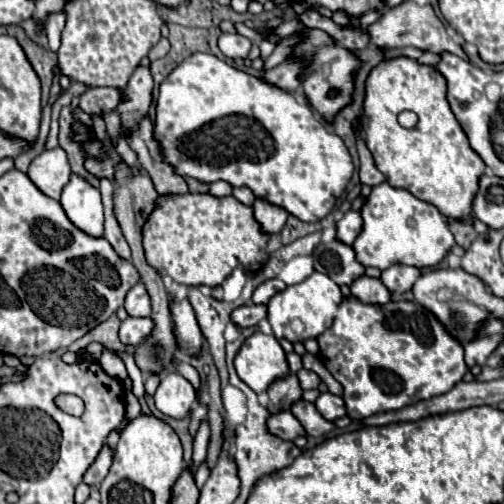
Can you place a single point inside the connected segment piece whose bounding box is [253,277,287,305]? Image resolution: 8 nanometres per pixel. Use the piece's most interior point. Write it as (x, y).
(267, 289)

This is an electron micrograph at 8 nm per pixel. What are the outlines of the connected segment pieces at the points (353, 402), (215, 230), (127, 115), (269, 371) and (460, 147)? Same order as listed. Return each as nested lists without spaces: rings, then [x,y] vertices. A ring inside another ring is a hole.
[[[353,295],[343,297],[333,325],[317,343],[319,359],[343,385],[347,415],[355,421],[447,393],[467,373],[463,345],[415,301],[365,305]]]
[[[171,195],[159,197],[157,209],[151,213],[149,221],[143,229],[143,247],[149,265],[159,271],[165,271],[173,281],[185,285],[221,285],[221,281],[233,273],[239,263],[245,263],[257,269],[265,261],[265,253],[261,251],[269,241],[269,235],[261,233],[259,223],[253,219],[253,207],[241,205],[235,197],[211,197],[211,195]]]
[[[139,65],[125,89],[125,101],[117,105],[117,113],[121,115],[123,129],[135,129],[137,121],[143,115],[147,115],[151,105],[151,91],[153,91],[151,69]]]
[[[253,333],[241,345],[235,357],[235,369],[241,381],[245,381],[255,393],[265,391],[275,379],[289,373],[285,351],[273,335]]]
[[[411,57],[385,59],[371,69],[365,81],[365,117],[361,117],[361,129],[375,165],[387,177],[389,185],[407,189],[417,199],[435,205],[447,217],[469,219],[477,181],[485,171],[485,163],[471,149],[445,93],[447,81],[435,67],[423,65]],[[405,109],[419,117],[413,129],[405,129],[397,121],[397,115]]]

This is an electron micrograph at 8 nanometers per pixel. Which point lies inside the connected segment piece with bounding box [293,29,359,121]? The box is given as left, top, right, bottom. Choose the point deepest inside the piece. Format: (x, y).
(328, 88)

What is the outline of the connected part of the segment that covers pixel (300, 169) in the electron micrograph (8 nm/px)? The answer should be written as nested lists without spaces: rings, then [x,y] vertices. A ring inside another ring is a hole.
[[[193,53],[193,57],[187,57],[185,61],[181,61],[181,65],[177,65],[167,79],[159,85],[159,97],[157,97],[157,105],[155,105],[155,127],[153,127],[153,137],[159,143],[161,149],[161,157],[167,165],[173,167],[173,171],[181,177],[193,177],[199,183],[215,183],[215,181],[227,181],[231,187],[249,187],[253,191],[253,195],[257,199],[265,199],[271,205],[283,207],[289,215],[295,215],[301,221],[307,223],[317,223],[321,219],[325,219],[331,209],[335,207],[337,199],[341,197],[341,193],[345,191],[351,175],[353,175],[353,163],[351,163],[351,155],[343,143],[343,139],[339,135],[335,135],[335,131],[325,125],[321,121],[321,117],[317,117],[317,113],[313,113],[309,109],[307,103],[301,103],[295,99],[293,93],[285,91],[285,89],[277,89],[277,85],[269,85],[267,81],[261,81],[261,77],[249,75],[245,71],[235,69],[233,65],[227,65],[225,61],[209,55],[209,53]]]

